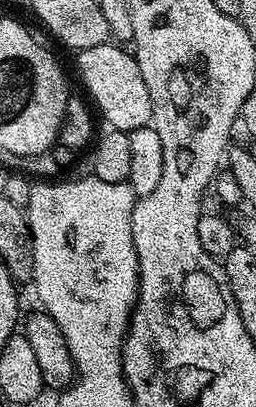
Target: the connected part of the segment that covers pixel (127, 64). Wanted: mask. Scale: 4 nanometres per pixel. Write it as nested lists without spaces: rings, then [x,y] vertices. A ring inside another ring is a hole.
[[[107,41],[77,52],[76,58],[78,75],[86,86],[85,94],[89,102],[102,110],[103,117],[110,122],[107,124],[113,130],[129,133],[151,126],[152,97],[148,97],[148,85],[144,85],[144,73],[140,73],[140,65],[125,46]]]

